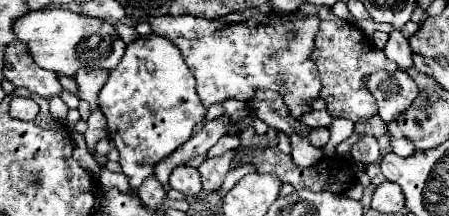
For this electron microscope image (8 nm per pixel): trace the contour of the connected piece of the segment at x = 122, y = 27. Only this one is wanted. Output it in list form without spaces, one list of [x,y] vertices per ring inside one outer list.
[[[117,23],[117,25],[115,25],[115,31],[119,33],[119,37],[121,37],[126,44],[131,43],[133,39],[139,37],[139,35],[135,33],[135,29],[133,29],[129,23]]]

